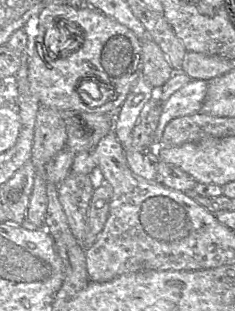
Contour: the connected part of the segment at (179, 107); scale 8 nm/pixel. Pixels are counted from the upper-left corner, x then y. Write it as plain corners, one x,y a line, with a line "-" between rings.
192,79
167,99
154,134
156,148
161,145
165,127
172,119
200,112
207,93
207,85
207,80

